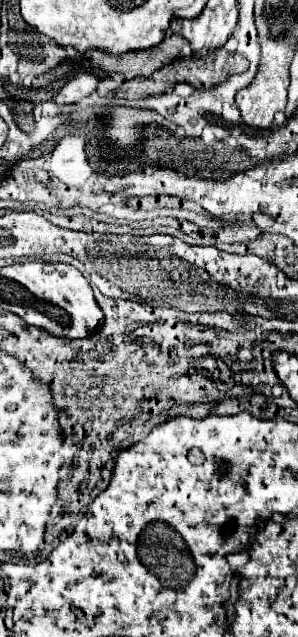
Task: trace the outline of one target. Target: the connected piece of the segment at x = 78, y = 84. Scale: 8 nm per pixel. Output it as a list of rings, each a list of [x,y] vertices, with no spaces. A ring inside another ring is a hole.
[[[79,73],[71,81],[65,83],[65,87],[57,93],[55,101],[61,103],[61,105],[63,103],[77,103],[83,97],[91,95],[97,89],[97,83],[99,83],[97,75],[93,75],[93,73]]]

